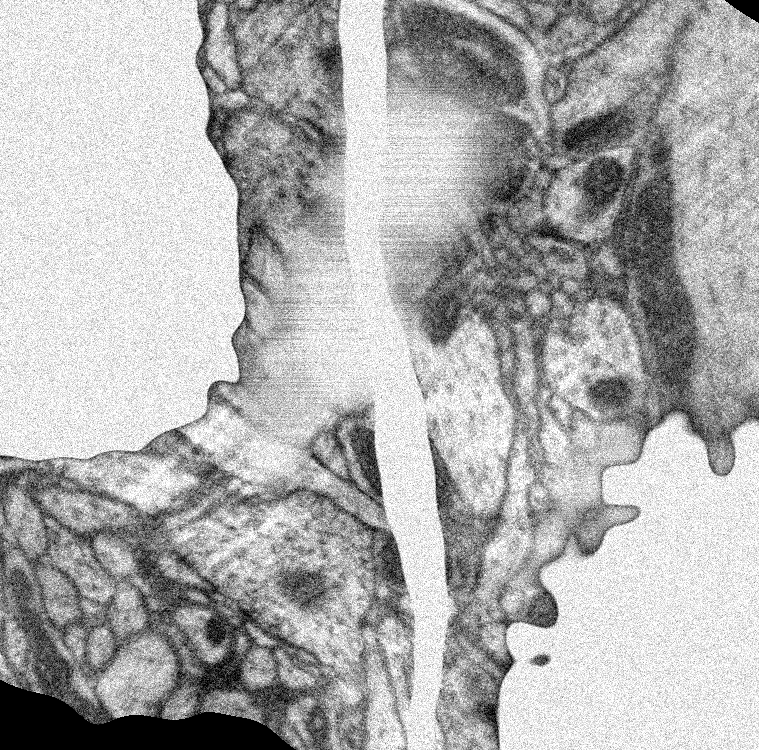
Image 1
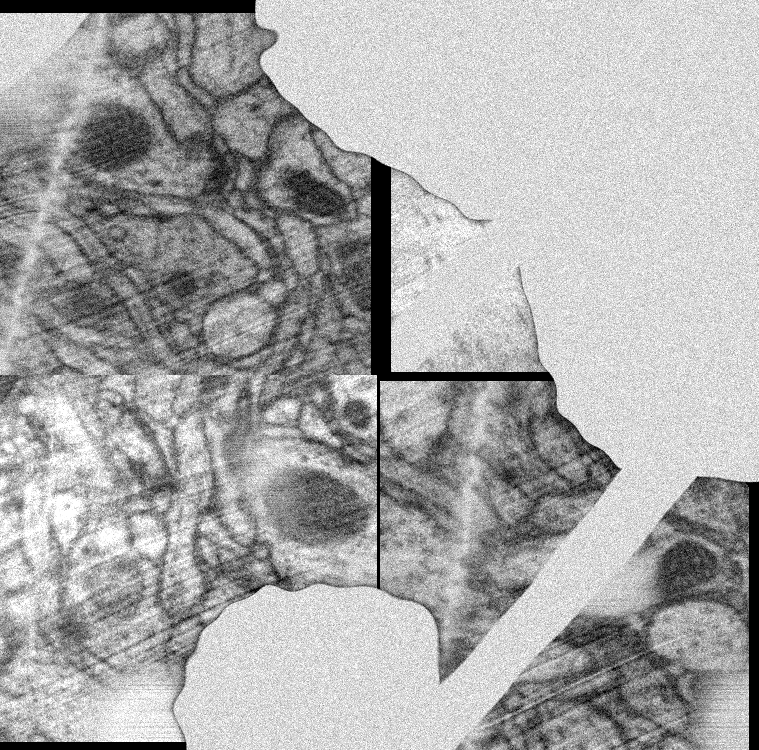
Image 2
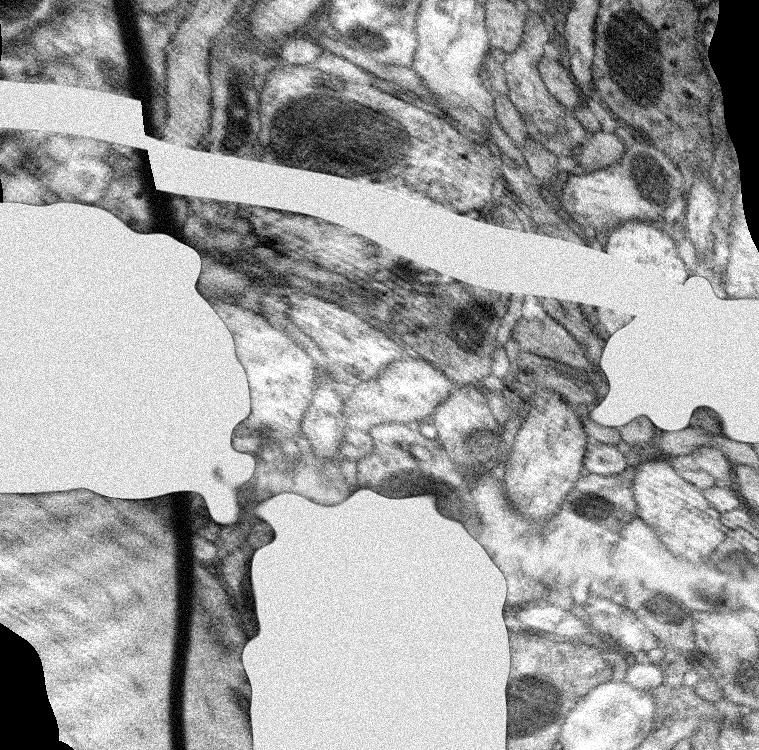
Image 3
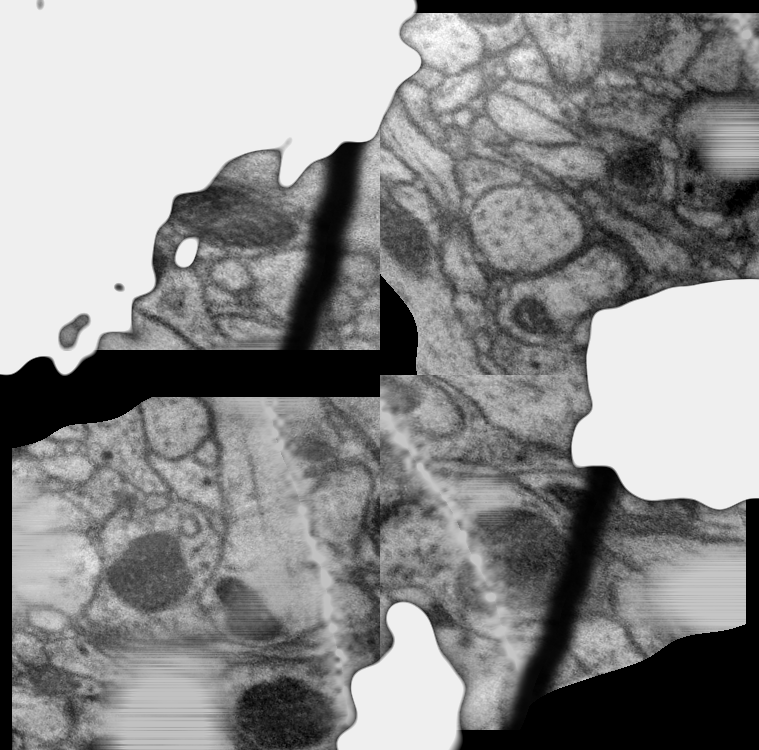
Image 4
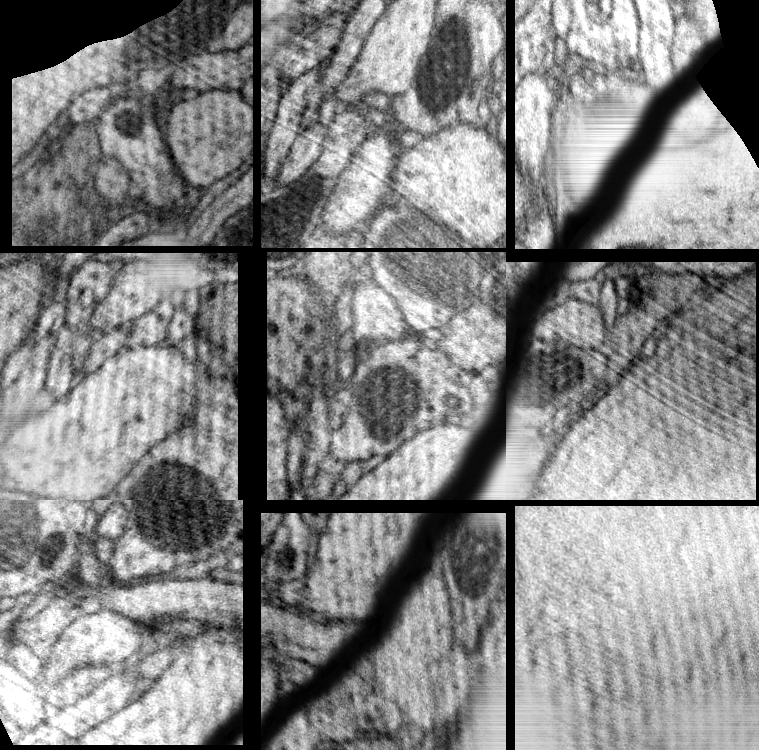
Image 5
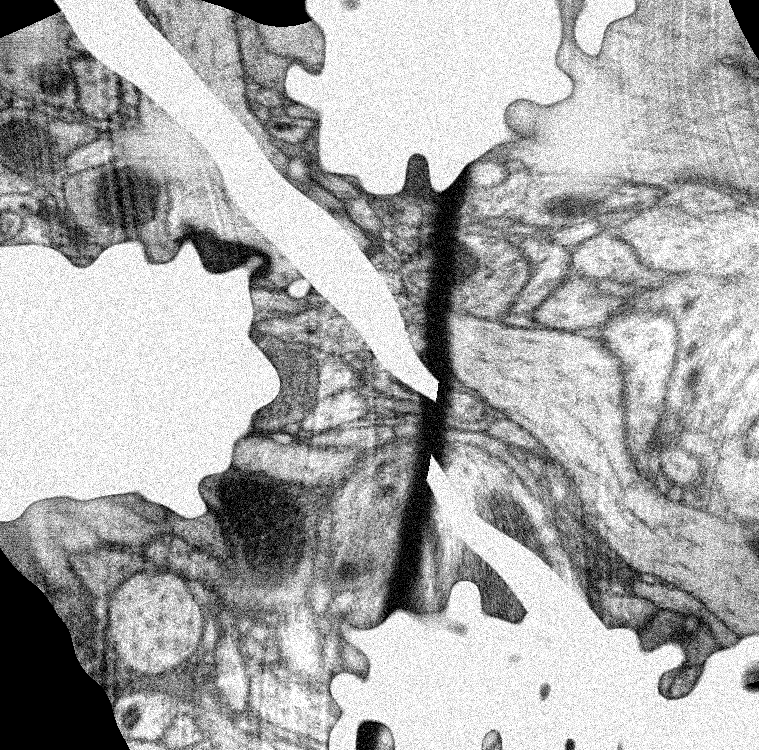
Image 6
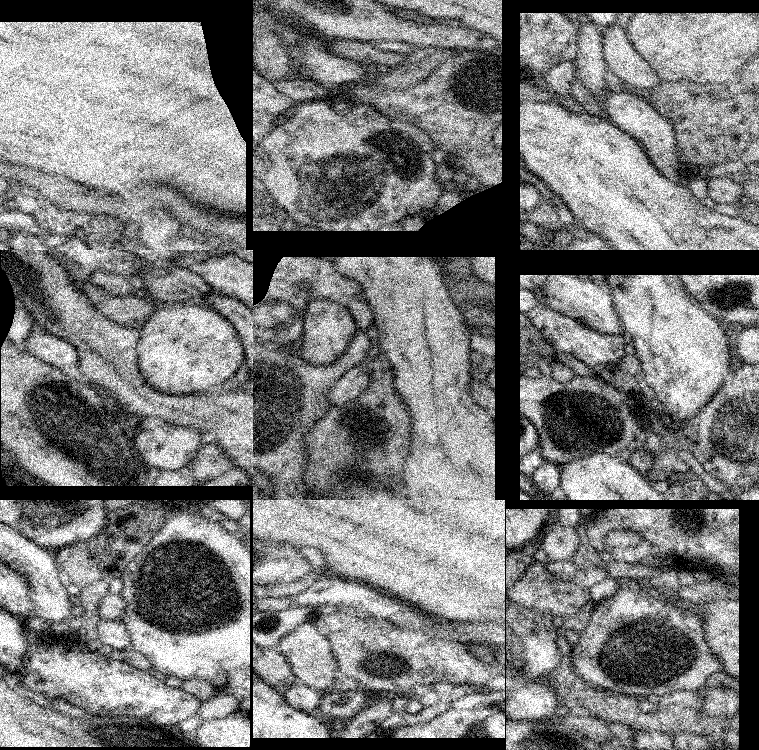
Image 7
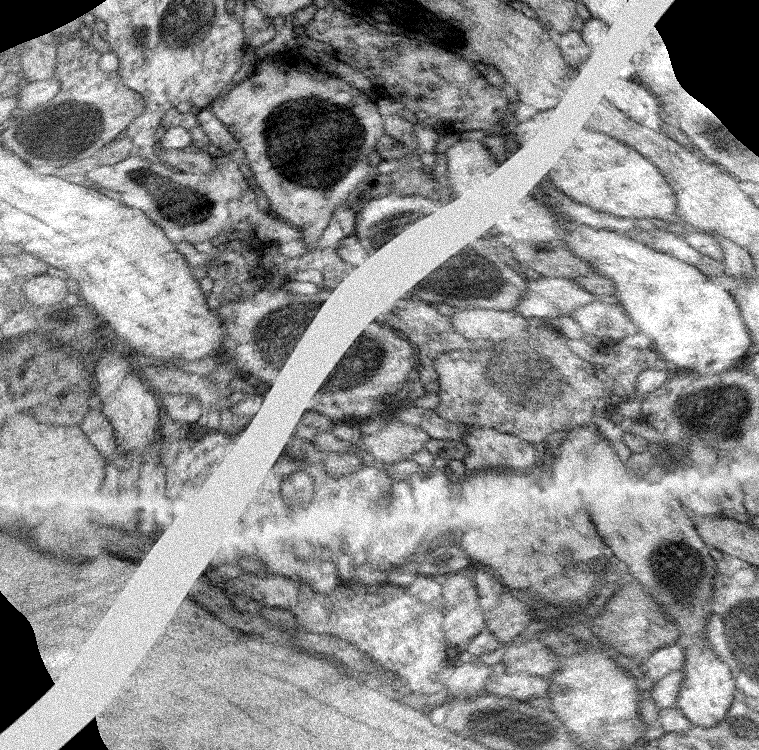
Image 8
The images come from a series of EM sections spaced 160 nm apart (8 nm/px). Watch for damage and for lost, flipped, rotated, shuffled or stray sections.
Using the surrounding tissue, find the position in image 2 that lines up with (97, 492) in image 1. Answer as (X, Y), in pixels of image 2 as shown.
(532, 534)

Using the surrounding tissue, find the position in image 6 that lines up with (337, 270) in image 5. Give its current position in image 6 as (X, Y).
(310, 446)

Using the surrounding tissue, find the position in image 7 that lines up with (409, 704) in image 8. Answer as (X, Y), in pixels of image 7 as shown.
(352, 573)

